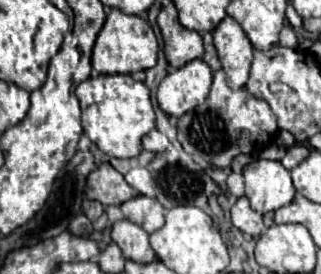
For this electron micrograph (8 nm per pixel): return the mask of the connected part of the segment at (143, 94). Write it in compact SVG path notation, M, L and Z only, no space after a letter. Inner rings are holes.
M96 74L76 86L76 96L82 108L83 132L104 154L114 158L140 154L142 136L156 126L150 90L144 82L136 82L126 74Z

